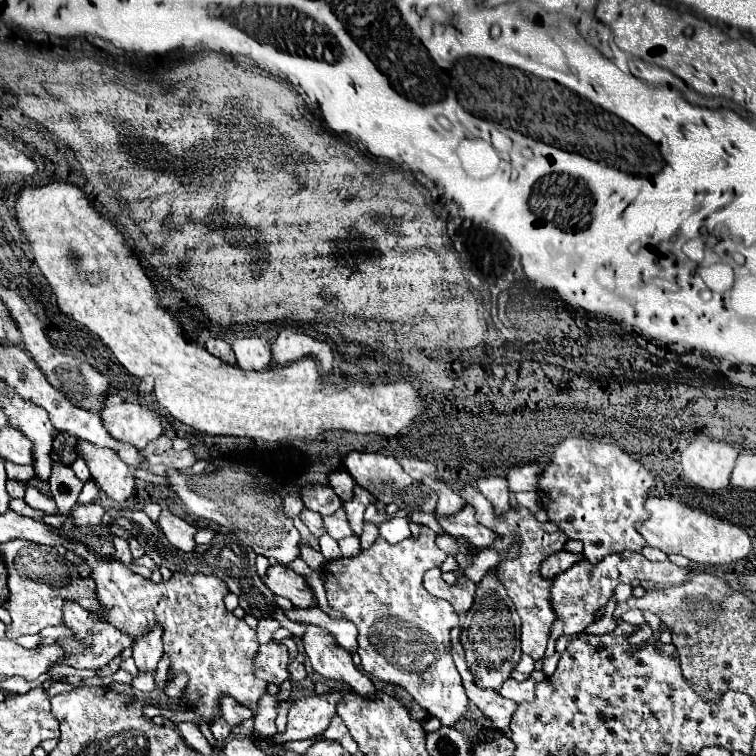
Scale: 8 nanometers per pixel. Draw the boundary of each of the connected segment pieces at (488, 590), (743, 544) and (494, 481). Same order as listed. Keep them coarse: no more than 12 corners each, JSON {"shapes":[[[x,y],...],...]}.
{"shapes":[[[490,568],[460,626],[474,686],[520,662],[520,616]],[[648,498],[636,530],[696,564],[746,558],[746,530],[678,500]],[[486,476],[478,490],[492,502],[494,514],[510,510],[506,478]]]}

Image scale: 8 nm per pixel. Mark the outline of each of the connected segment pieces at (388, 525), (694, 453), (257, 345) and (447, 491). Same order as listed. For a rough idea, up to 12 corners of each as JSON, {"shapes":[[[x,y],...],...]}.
{"shapes":[[[390,518],[378,526],[390,544],[410,536],[406,518]],[[698,438],[680,452],[682,472],[704,490],[728,486],[738,450]],[[242,338],[232,346],[236,368],[262,372],[270,366],[270,344]],[[440,478],[422,482],[438,492],[438,516],[462,510],[464,500]]]}

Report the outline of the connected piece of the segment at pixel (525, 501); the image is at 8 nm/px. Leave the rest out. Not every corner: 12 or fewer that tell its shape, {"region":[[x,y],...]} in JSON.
{"region":[[520,492],[518,504],[530,512],[542,508],[536,492]]}

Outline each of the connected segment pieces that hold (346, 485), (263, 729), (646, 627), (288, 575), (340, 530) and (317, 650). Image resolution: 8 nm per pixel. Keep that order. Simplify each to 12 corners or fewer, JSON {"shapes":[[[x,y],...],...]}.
{"shapes":[[[348,472],[330,474],[330,486],[340,500],[354,498],[358,484]],[[265,693],[254,716],[260,736],[274,736],[277,694]],[[642,624],[630,634],[630,644],[646,642],[652,636],[650,624]],[[284,564],[266,570],[264,584],[298,608],[314,604],[304,578]],[[344,508],[324,518],[324,528],[337,541],[352,536]],[[308,624],[302,644],[314,672],[366,700],[378,688],[332,634]]]}

